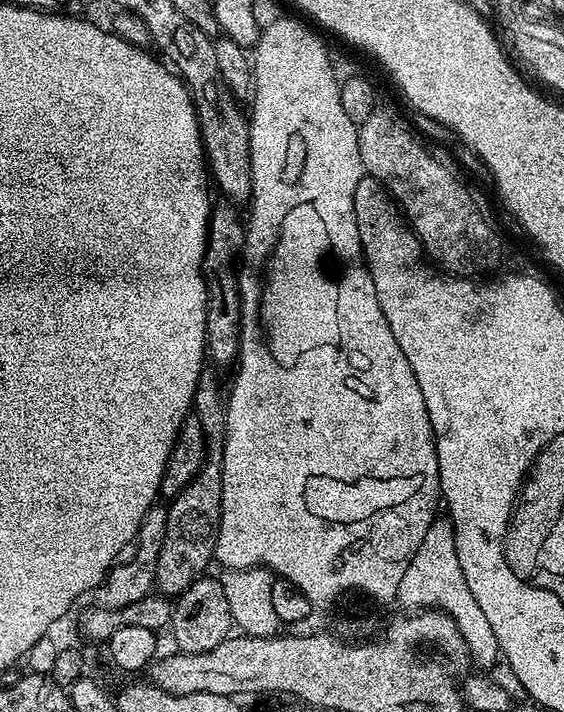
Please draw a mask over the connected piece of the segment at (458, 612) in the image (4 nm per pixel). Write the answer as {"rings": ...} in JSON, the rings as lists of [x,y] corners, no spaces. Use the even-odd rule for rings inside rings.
{"rings":[[[437,518],[429,523],[426,534],[421,537],[418,550],[413,552],[410,565],[404,568],[402,581],[396,585],[397,603],[402,604],[406,610],[435,610],[446,613],[458,626],[467,644],[471,661],[488,670],[495,660],[499,659],[500,647],[494,635],[494,628],[486,619],[486,614],[482,611],[482,606],[474,599],[474,594],[470,593],[470,588],[466,584],[466,578],[458,561],[457,543],[454,542],[453,526],[449,519]]]}

